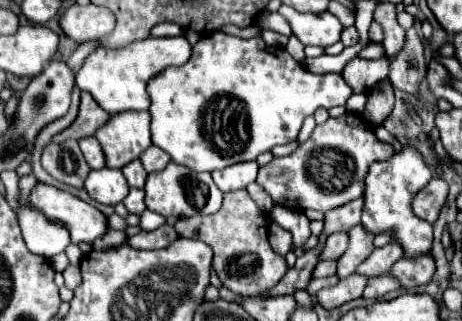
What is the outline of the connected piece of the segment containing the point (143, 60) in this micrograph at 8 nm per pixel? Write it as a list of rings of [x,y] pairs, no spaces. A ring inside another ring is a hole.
[[[184,35],[160,37],[160,39],[148,37],[118,49],[100,47],[84,59],[82,69],[76,73],[76,85],[82,91],[88,91],[94,97],[94,101],[110,115],[122,111],[146,111],[150,107],[150,99],[146,93],[148,79],[156,77],[158,73],[162,73],[172,65],[176,67],[184,65],[190,59],[190,49],[192,45]]]

